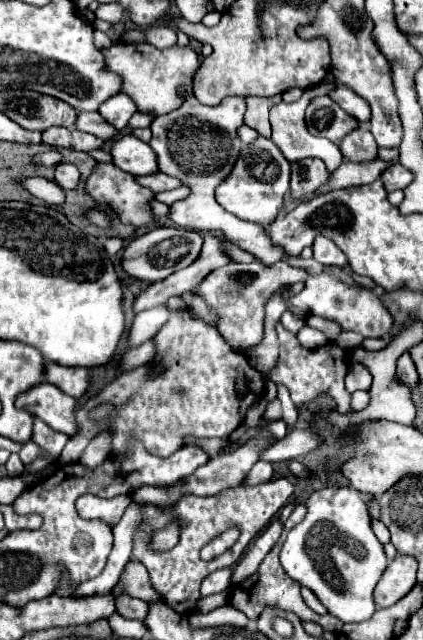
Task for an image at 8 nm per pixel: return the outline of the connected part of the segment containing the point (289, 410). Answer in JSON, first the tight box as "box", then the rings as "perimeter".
{"box":[277,387,297,423],"perimeter":[[[277,387],[279,389],[279,401],[283,403],[283,421],[285,423],[295,423],[295,417],[297,417],[297,407],[295,407],[295,403],[291,401],[291,397],[289,397],[289,393],[287,393],[287,389],[283,389],[283,387]]]}

